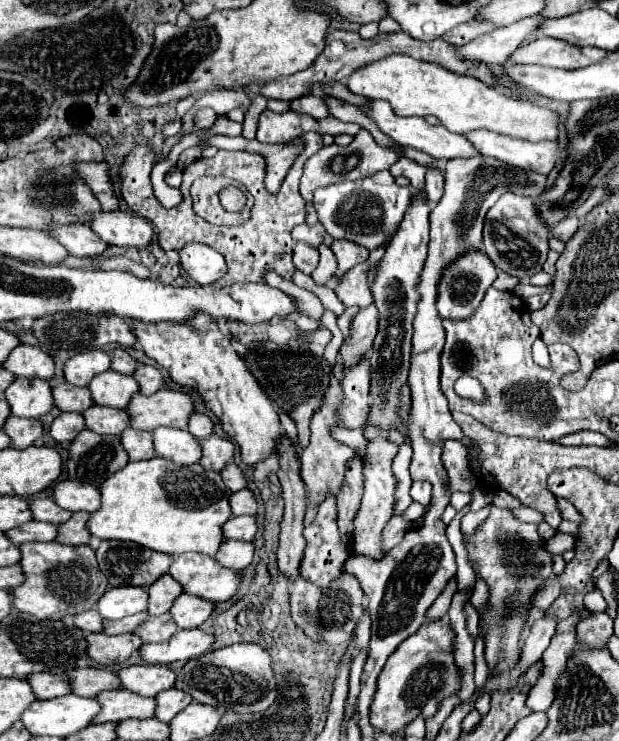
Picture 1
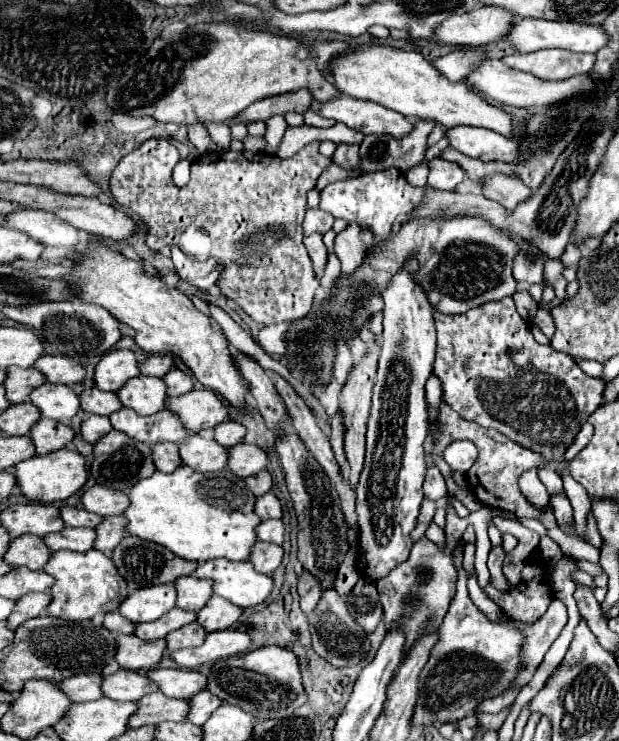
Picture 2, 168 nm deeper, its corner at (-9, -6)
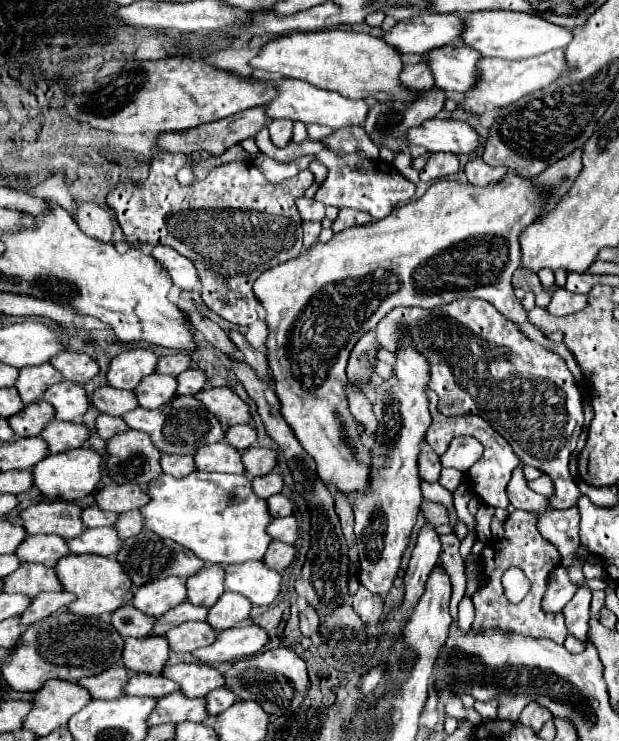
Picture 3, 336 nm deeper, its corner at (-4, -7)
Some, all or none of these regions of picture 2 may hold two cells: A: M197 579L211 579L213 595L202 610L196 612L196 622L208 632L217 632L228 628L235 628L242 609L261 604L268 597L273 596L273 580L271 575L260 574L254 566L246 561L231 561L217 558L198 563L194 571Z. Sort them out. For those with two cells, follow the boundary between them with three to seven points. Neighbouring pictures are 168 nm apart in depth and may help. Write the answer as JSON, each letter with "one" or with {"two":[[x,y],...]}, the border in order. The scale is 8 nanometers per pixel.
{"A":{"two":[[213,595],[224,597],[241,609]]}}

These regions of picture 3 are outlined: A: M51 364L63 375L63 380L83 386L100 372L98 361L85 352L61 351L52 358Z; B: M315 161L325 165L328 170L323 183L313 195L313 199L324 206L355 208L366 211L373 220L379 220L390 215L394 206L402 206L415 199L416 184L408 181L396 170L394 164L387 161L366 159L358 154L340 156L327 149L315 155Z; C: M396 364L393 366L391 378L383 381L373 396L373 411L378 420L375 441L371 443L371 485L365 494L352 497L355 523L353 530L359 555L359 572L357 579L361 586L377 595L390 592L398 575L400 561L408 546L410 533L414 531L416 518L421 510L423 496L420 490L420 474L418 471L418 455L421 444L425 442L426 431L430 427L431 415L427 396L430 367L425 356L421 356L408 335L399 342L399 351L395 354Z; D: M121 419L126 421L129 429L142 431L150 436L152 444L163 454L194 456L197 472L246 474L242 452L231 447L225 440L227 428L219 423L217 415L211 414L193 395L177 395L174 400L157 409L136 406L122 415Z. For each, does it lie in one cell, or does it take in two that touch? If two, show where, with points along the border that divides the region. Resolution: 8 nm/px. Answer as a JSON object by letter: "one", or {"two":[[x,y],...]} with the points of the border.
{"A":"one","B":"one","C":"one","D":{"two":[[225,440],[206,443],[194,453],[194,456]]}}

